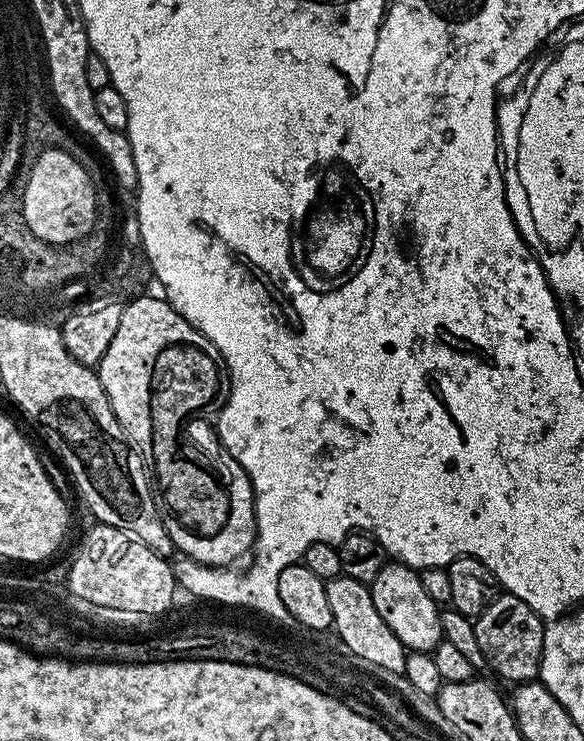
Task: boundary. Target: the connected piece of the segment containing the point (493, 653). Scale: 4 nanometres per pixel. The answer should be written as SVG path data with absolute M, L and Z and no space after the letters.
M497 595L490 606L486 606L486 610L475 617L474 623L478 634L478 650L482 650L491 671L496 671L504 680L512 680L513 685L526 684L539 677L546 624L539 614L526 606L526 602L522 602L522 598Z

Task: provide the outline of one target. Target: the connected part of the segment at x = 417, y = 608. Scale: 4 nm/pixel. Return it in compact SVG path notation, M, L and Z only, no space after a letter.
M385 562L382 570L378 570L378 578L371 584L374 607L382 617L382 622L394 630L398 642L404 644L408 652L427 652L431 654L441 640L444 631L440 625L441 609L426 594L420 581L420 572L409 564Z

